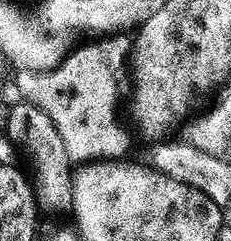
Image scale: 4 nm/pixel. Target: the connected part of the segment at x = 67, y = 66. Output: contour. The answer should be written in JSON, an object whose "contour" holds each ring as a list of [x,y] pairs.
{"contour":[[[81,46],[51,70],[19,73],[18,90],[23,94],[19,95],[46,119],[71,163],[121,159],[130,146],[130,138],[114,119],[116,86],[110,58],[98,46]]]}

